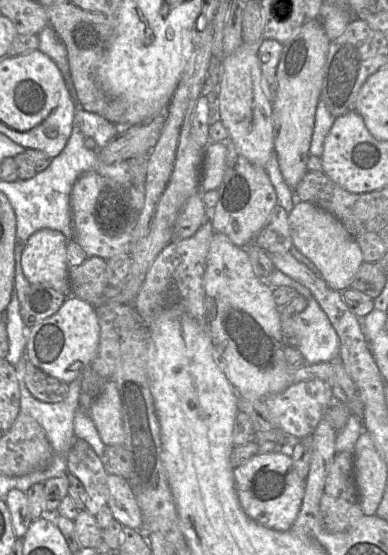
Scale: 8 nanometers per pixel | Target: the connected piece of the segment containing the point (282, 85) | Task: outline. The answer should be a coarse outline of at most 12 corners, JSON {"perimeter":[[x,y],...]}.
{"perimeter":[[306,20],[282,45],[274,152],[293,190],[321,99],[330,40]]}

